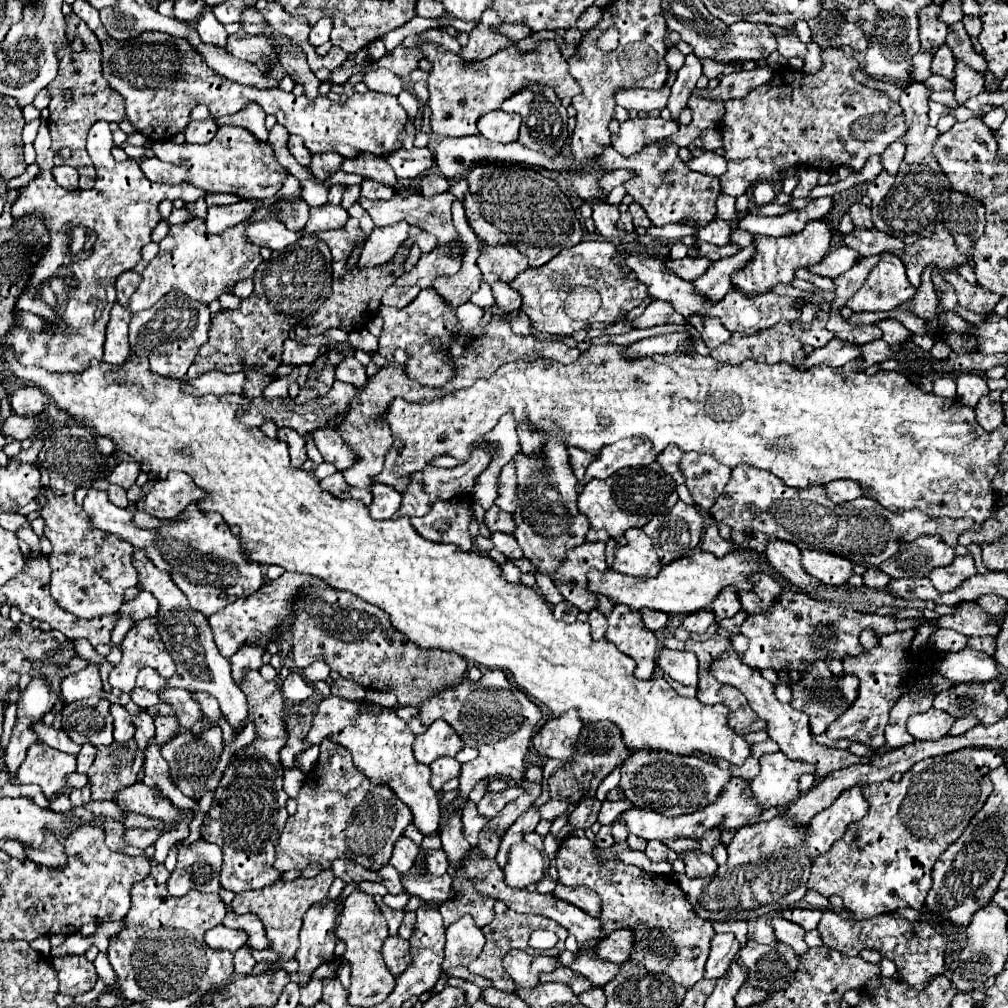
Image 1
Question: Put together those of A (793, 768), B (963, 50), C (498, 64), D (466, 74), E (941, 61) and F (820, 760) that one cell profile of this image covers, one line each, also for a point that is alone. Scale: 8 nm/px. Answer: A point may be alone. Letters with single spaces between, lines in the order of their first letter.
A
B
C D
E
F

